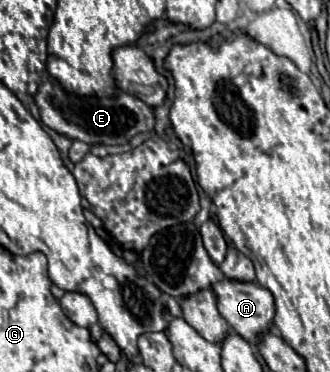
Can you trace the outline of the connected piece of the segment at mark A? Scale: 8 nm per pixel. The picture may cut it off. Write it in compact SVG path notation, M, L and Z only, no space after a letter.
M224 278L222 282L216 282L212 286L212 292L216 294L218 312L230 324L230 328L240 336L244 336L244 340L248 340L250 344L256 344L260 334L270 330L272 316L274 316L274 298L258 282L238 282L238 280Z

